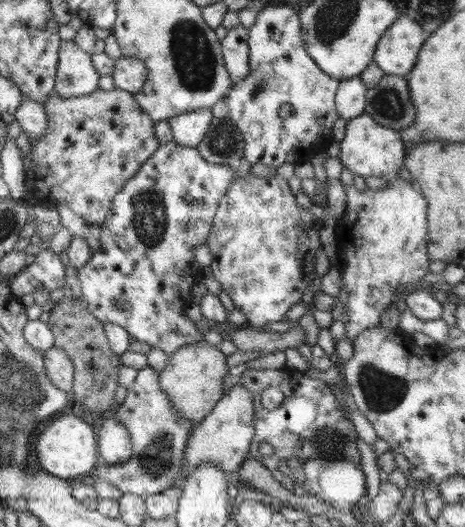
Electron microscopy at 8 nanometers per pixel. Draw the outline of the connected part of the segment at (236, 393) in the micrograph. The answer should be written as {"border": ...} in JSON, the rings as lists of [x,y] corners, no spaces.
{"border":[[[230,382],[222,399],[216,403],[212,411],[203,417],[201,422],[198,422],[191,431],[187,439],[187,446],[184,448],[183,467],[190,470],[195,469],[205,461],[211,461],[219,465],[228,474],[234,474],[242,465],[243,461],[249,457],[250,444],[255,434],[254,429],[254,404],[253,395],[245,387]]]}

